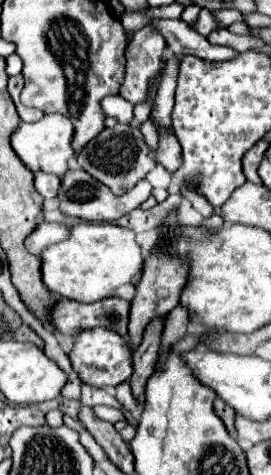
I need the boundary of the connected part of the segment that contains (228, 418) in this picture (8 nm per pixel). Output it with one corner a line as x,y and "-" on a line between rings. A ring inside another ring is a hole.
217,398
215,400
215,412
217,412
217,416
223,420
223,424
227,426
227,432
231,434
231,436
235,436
237,432
235,432
235,410
227,404
227,402
223,402
221,398

